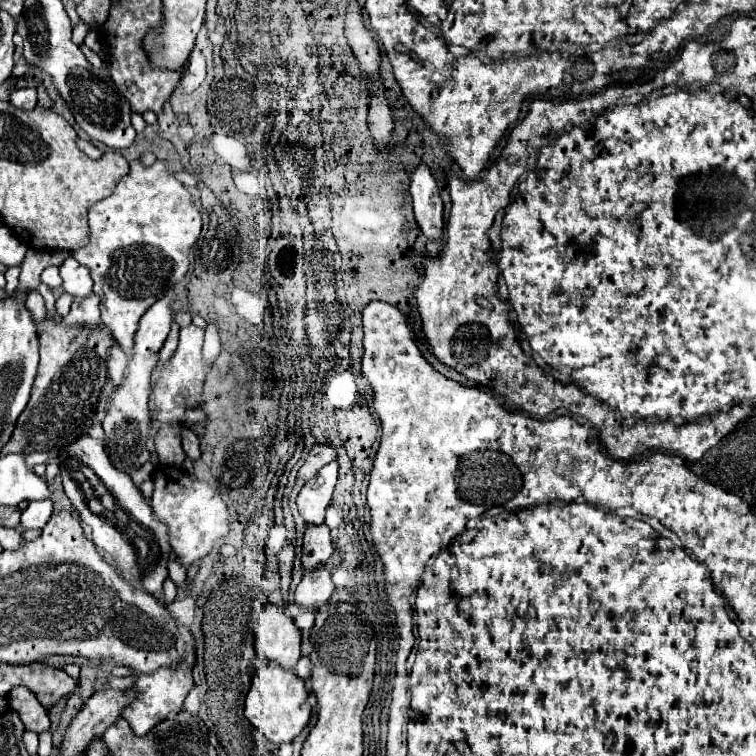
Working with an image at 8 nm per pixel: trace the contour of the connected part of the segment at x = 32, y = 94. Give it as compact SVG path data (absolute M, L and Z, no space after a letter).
M33 87L31 89L17 89L11 93L9 103L17 109L33 109L33 107L37 107L37 91Z

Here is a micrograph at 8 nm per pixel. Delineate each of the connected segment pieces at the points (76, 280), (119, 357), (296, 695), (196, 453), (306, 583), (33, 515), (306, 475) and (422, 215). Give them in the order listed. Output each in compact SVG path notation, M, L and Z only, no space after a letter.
M67 257L61 267L63 277L63 291L73 297L73 301L83 301L93 293L93 279L89 275L89 269L77 263L73 257Z
M113 343L109 349L109 359L107 359L107 371L109 371L109 377L113 379L113 385L121 383L125 375L125 365L127 365L127 355L121 351L121 347Z
M267 665L267 667L261 667L251 681L251 689L245 697L243 715L271 743L275 745L291 743L307 727L311 719L311 705L307 697L309 697L309 691L303 679L299 679L295 673L279 665Z
M183 429L181 433L183 437L183 451L185 455L191 459L191 461L197 461L201 459L201 451L199 451L199 439L189 431L189 429Z
M321 565L315 571L307 571L303 575L301 583L295 589L295 603L299 607L319 609L329 601L333 591L335 585L331 581L331 569L329 565Z
M51 500L33 501L22 512L20 523L27 529L41 529L45 519L51 517L51 513L53 513Z
M327 443L313 445L311 451L309 451L309 455L307 455L307 459L305 459L305 463L301 465L297 477L299 477L299 479L311 479L313 475L317 475L317 471L319 471L323 465L331 463L331 461L335 459L335 455L337 455L335 449L333 449L331 445L327 445Z
M419 165L411 175L411 197L415 219L423 235L431 241L443 237L443 201L437 183L425 165Z

